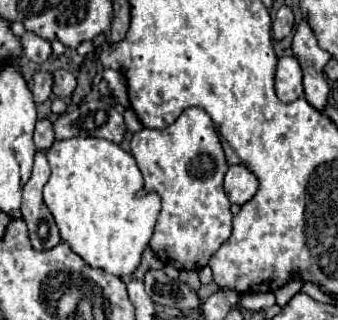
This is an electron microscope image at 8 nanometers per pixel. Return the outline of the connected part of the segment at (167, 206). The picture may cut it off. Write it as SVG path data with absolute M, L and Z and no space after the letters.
M187 108L169 128L143 128L131 138L131 154L145 178L145 192L159 192L161 212L149 242L163 264L179 270L201 270L219 246L231 236L231 202L223 192L223 176L229 168L219 136L209 114Z

